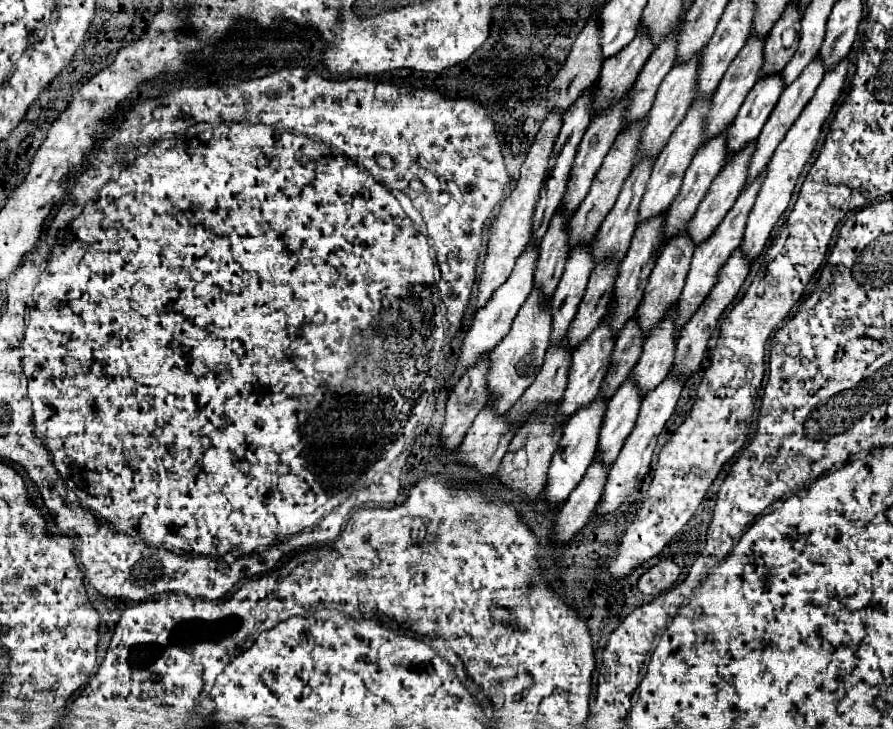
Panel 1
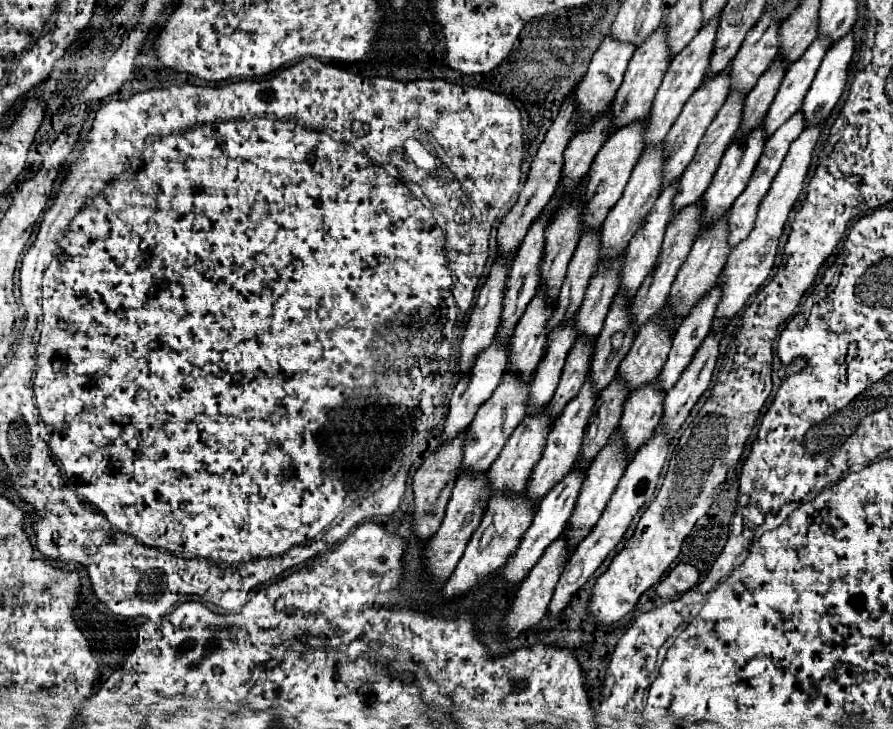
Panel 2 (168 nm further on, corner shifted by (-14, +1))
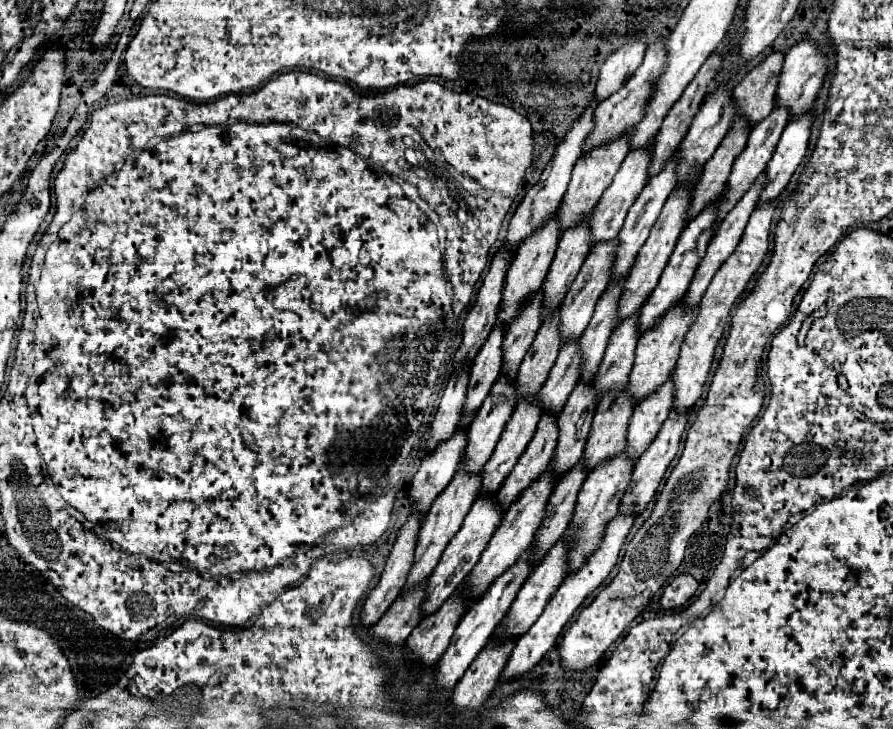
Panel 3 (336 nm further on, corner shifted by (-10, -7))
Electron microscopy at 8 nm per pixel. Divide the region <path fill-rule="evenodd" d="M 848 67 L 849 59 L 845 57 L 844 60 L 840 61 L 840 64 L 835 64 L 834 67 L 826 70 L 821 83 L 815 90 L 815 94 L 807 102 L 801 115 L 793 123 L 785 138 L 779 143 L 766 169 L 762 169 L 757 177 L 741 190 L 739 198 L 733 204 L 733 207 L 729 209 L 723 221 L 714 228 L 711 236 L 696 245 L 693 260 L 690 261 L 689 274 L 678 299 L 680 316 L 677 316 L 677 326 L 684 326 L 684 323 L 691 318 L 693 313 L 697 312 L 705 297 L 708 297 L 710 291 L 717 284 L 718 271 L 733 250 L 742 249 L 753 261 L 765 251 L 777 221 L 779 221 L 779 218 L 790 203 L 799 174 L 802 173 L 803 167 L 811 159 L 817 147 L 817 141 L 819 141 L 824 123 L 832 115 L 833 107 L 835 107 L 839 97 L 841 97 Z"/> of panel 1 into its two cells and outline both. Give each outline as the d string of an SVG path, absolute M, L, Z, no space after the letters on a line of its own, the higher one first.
M845 57L840 61L840 64L835 64L834 67L826 70L821 83L817 86L815 94L810 101L807 102L805 108L799 115L799 118L791 129L789 129L785 138L779 143L771 161L769 161L766 167L766 177L759 193L756 197L756 201L746 222L746 228L744 231L743 242L741 242L740 249L749 256L753 261L765 251L769 239L771 239L771 233L775 229L775 225L784 211L786 211L794 187L798 181L799 174L802 173L803 167L807 164L815 148L817 147L817 141L821 135L824 123L828 117L832 115L833 107L835 107L839 97L841 97L845 80L847 77L847 71L849 67L849 59Z
M766 169L762 171L754 178L752 182L746 184L746 187L741 190L739 198L733 204L733 207L729 209L727 215L716 228L710 237L702 240L699 245L696 245L693 254L693 260L690 261L689 274L686 277L685 285L683 286L681 296L679 296L678 302L680 305L680 316L677 316L676 325L679 327L684 326L693 313L697 312L697 309L703 303L705 297L708 297L710 291L712 291L715 284L717 284L717 275L719 269L723 266L726 259L733 252L733 250L740 248L741 242L743 242L744 231L746 228L746 222L752 209L756 197L759 193L759 188L765 180Z

